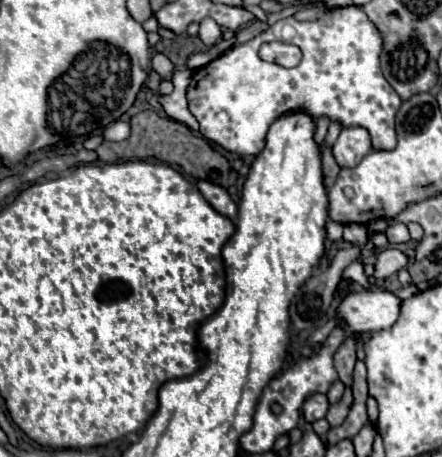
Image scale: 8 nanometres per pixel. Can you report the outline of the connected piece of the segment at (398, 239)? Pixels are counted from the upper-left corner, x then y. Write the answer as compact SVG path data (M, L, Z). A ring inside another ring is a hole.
M396 223L396 225L390 225L388 229L386 229L386 237L390 239L390 243L406 243L406 241L410 241L410 235L408 235L408 229L406 229L406 225L402 225L402 223Z

